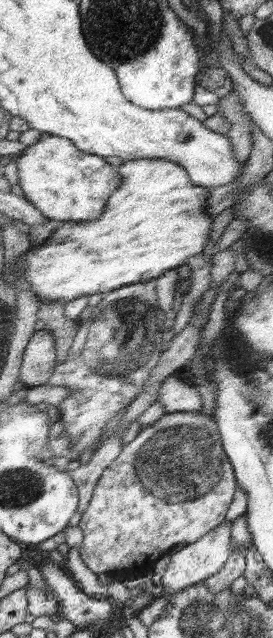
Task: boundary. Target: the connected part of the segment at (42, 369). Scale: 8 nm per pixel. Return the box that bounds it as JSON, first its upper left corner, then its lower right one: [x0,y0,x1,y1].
[19,329,57,387]

